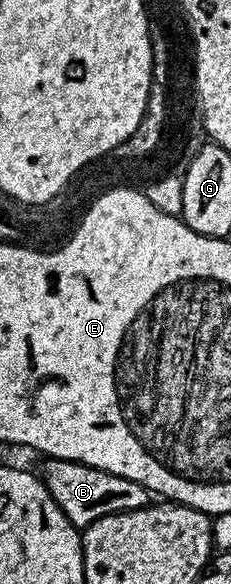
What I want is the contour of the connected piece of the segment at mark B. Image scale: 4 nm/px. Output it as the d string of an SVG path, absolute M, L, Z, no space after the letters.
M45 458L43 462L42 478L46 489L77 529L89 527L94 521L107 515L149 506L150 492L126 477L100 471L97 467L87 467L85 463L76 463L73 459Z

